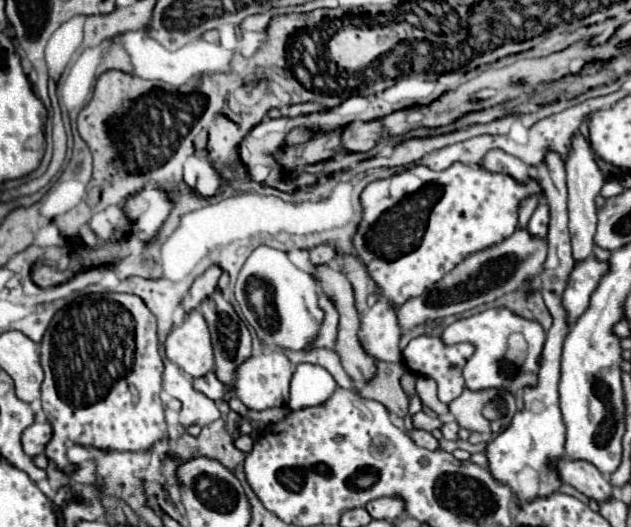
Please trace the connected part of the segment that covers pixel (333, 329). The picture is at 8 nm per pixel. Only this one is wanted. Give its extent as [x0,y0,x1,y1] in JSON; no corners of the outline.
[308,291,338,349]

